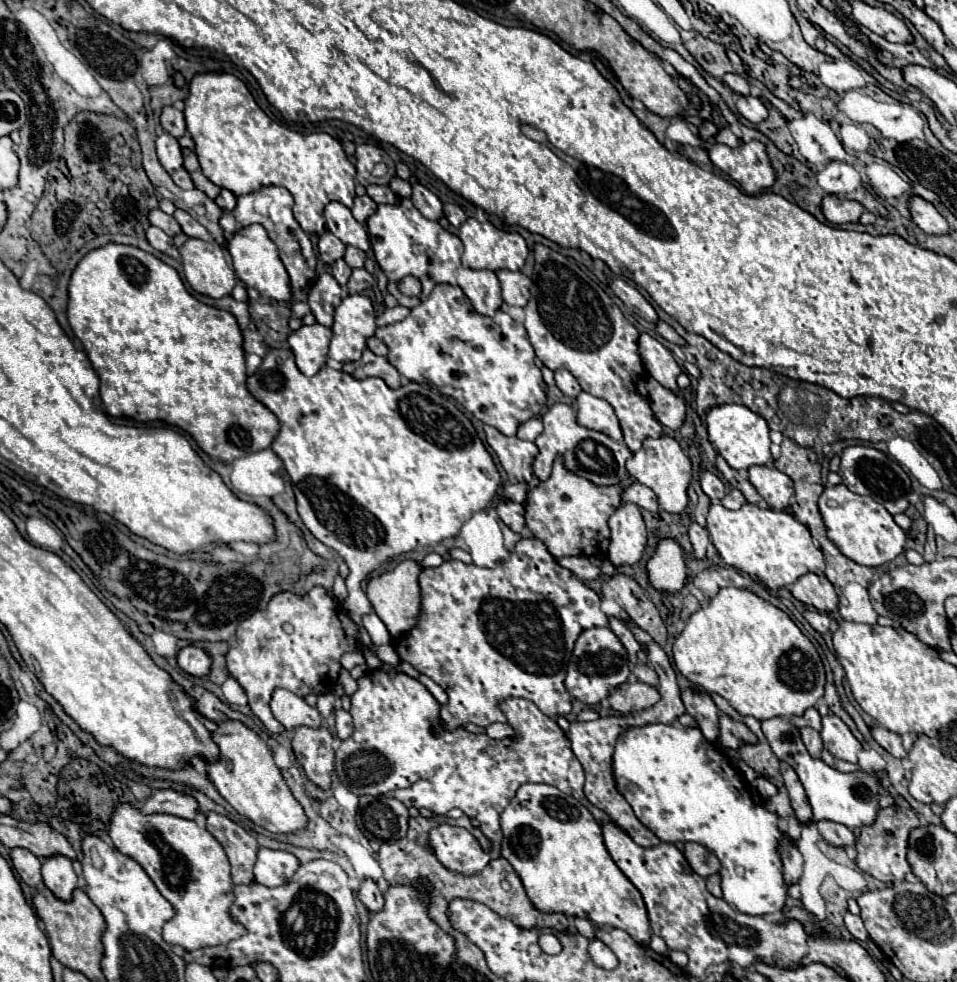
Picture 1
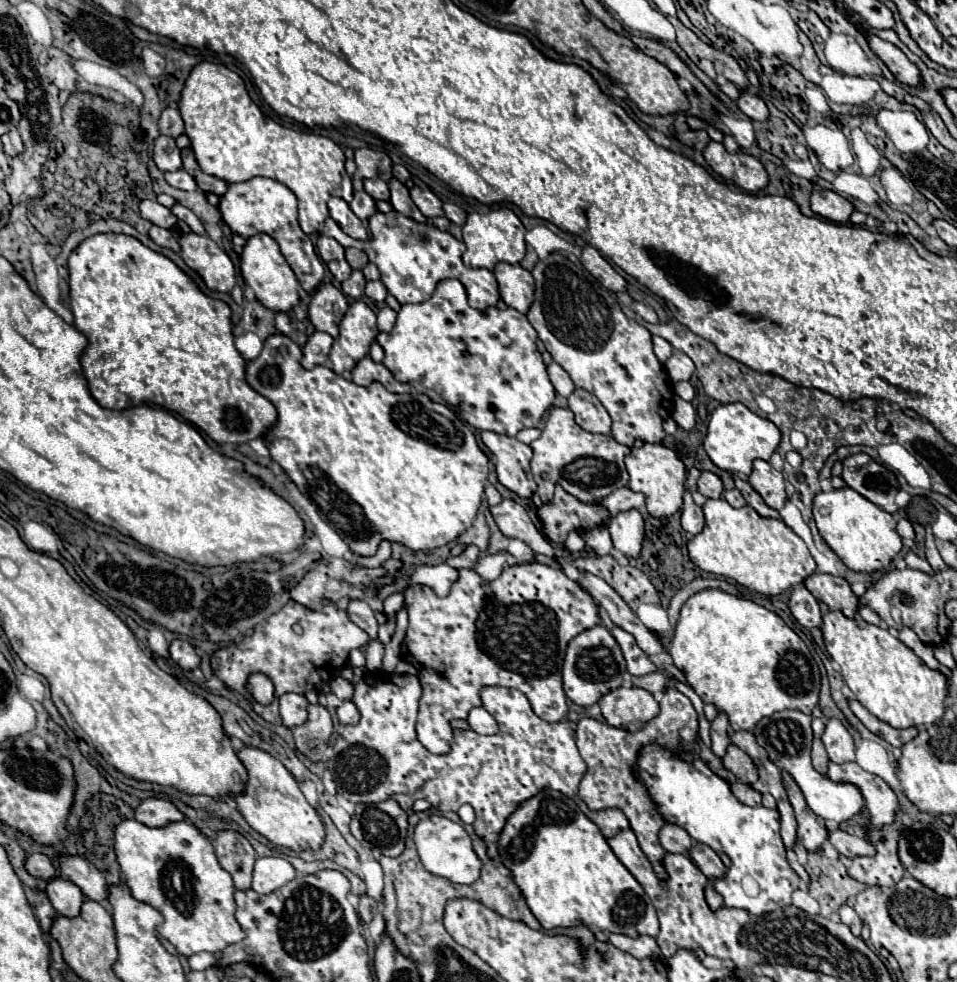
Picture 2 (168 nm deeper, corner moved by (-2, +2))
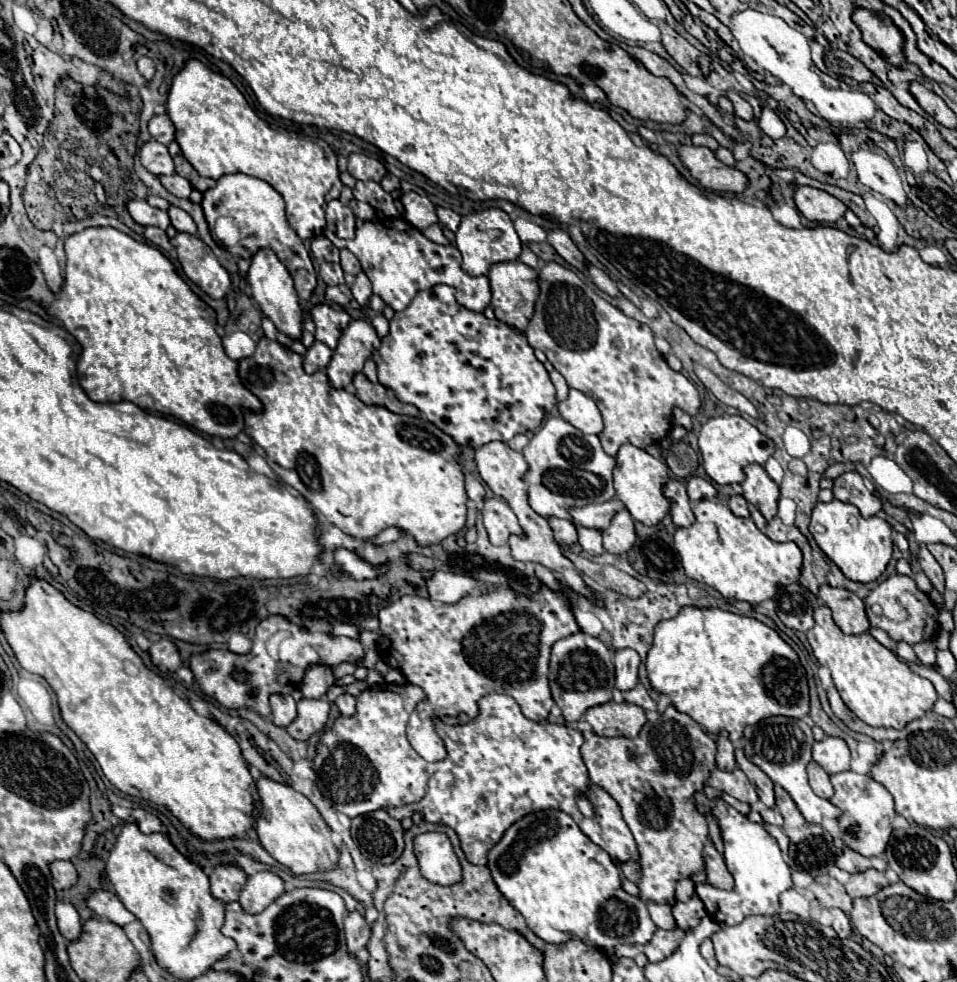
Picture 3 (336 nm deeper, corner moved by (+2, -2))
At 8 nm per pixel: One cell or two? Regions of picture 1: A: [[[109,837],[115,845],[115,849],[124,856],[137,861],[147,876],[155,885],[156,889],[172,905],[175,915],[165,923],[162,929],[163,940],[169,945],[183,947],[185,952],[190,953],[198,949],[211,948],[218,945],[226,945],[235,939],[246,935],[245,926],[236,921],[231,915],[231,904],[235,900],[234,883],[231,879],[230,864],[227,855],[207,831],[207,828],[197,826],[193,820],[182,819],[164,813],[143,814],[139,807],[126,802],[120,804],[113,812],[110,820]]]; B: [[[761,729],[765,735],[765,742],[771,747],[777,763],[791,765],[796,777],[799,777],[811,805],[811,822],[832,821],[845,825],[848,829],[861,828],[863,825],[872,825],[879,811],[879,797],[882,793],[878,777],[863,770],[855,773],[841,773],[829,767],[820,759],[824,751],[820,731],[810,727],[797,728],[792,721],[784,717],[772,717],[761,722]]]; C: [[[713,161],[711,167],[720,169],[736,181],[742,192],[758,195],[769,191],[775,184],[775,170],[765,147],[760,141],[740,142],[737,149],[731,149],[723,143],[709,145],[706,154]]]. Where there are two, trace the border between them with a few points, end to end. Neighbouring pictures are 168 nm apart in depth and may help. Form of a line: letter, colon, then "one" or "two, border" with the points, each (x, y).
A: one
B: two, border (800, 728), (798, 733), (806, 751), (813, 758), (819, 758)
C: one

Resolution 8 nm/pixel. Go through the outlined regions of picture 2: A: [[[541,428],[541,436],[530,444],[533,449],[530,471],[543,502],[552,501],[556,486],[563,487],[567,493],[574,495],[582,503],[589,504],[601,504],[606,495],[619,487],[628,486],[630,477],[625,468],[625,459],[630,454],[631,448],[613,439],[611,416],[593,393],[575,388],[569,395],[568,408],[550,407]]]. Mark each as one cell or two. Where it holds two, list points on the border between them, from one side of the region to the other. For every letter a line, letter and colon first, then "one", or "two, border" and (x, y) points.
A: two, border (568, 407), (573, 413), (574, 420), (582, 428), (591, 432), (611, 434)

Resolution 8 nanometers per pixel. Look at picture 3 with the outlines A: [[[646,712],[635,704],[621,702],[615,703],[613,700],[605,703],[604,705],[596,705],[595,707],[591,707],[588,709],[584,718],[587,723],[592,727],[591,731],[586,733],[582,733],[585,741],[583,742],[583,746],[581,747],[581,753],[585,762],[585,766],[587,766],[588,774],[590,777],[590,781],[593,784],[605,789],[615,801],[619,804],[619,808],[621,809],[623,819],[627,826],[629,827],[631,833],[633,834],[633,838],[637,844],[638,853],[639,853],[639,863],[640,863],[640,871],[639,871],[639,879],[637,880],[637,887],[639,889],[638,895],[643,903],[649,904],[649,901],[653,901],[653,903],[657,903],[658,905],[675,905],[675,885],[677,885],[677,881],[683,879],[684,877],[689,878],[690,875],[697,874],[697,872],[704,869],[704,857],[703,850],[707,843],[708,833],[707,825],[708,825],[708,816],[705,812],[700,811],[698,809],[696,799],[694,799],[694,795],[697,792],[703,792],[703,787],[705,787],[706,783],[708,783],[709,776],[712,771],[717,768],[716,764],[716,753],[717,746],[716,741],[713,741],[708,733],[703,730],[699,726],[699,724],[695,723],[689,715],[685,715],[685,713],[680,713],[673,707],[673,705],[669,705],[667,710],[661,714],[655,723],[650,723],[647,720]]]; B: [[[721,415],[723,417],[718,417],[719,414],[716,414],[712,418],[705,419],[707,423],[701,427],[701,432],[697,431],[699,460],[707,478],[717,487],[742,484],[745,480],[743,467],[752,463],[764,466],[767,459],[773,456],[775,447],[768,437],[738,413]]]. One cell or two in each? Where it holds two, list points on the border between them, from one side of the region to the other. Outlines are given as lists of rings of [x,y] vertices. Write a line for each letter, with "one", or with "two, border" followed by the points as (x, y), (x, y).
A: two, border (648, 722), (634, 737), (621, 735), (600, 736), (591, 730)
B: one

